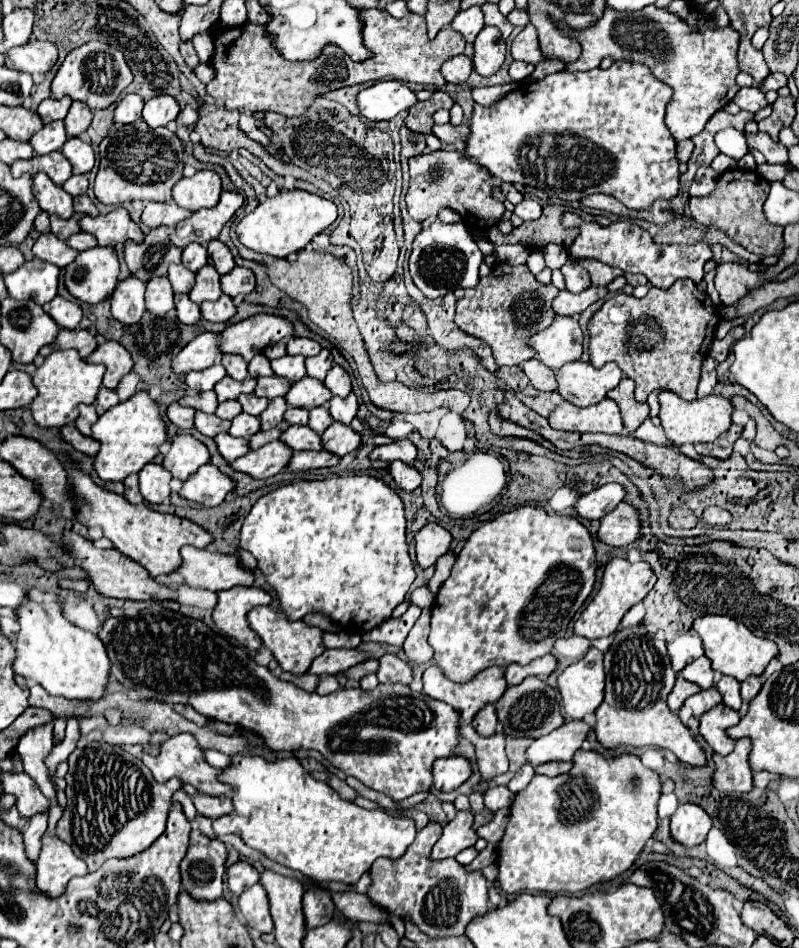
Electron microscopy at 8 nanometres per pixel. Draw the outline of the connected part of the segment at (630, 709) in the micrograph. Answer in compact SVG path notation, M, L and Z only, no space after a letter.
M646 626L626 628L616 634L610 650L604 654L606 672L606 696L596 710L596 738L608 748L664 748L670 750L682 764L700 768L706 766L706 756L690 730L680 718L670 712L666 698L674 688L676 674L672 672L666 642L654 634L648 634Z

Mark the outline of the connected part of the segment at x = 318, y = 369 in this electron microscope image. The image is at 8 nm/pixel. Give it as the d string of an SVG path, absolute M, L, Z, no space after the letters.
M324 348L320 354L306 358L306 374L316 380L324 380L326 372L332 368L332 354Z

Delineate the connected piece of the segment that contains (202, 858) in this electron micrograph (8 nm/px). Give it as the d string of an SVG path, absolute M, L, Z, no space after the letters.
M196 826L190 832L190 848L180 864L182 890L198 902L222 896L226 846L218 838L204 836Z

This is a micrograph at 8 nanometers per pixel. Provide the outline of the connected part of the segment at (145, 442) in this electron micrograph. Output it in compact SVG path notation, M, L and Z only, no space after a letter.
M138 392L104 412L92 426L92 438L100 442L100 450L94 456L94 470L100 480L122 482L126 476L140 472L160 452L160 446L166 442L166 424L158 414L158 404L146 392Z

